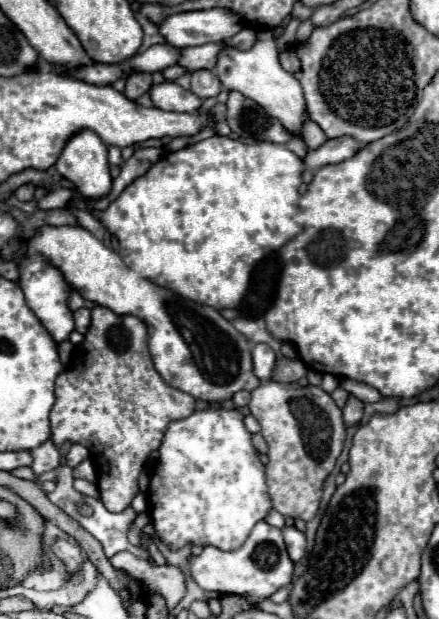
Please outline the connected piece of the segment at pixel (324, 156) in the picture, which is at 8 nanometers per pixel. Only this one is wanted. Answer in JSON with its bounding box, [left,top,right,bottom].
[304,136,360,168]

